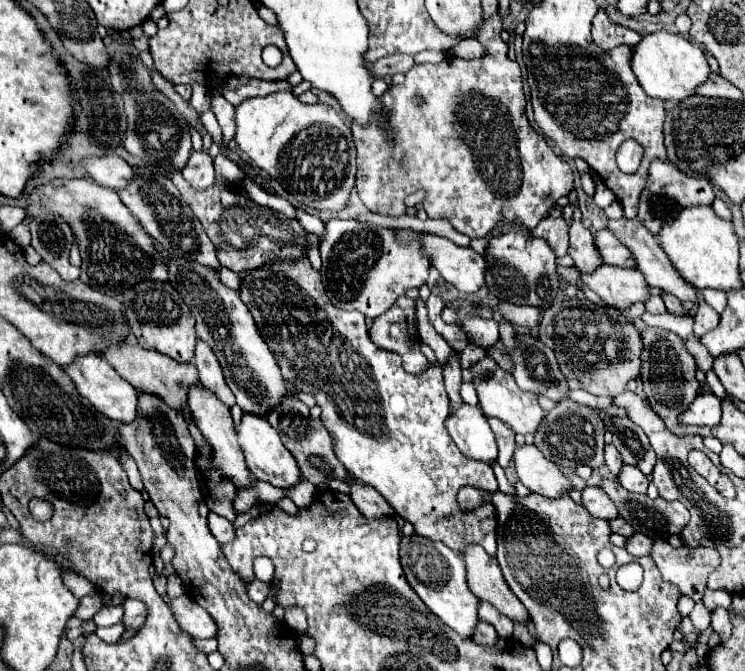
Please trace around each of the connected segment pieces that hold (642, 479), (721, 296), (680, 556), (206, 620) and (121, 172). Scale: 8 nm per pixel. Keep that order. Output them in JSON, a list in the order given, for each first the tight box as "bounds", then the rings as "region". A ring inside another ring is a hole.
[{"bounds":[618,465,648,493],"region":[[[624,465],[624,467],[622,467],[618,481],[620,481],[620,485],[622,485],[624,489],[634,491],[634,493],[646,493],[646,489],[648,489],[648,479],[646,479],[646,475],[644,475],[640,469],[632,467],[632,465]]]},{"bounds":[702,289,728,313],"region":[[[702,289],[702,295],[704,295],[704,301],[714,307],[718,313],[724,311],[728,299],[726,299],[726,293],[724,291],[716,291],[716,289]]]},{"bounds":[650,539,720,601],"region":[[[654,539],[650,557],[656,561],[662,577],[678,585],[680,591],[694,601],[702,599],[708,575],[720,563],[720,555],[712,547],[674,549],[668,541],[660,539]]]},{"bounds":[172,595,216,639],"region":[[[188,595],[172,599],[172,611],[178,625],[192,637],[196,639],[216,637],[216,621],[208,615],[208,611],[204,611],[204,607],[200,607]]]},{"bounds":[82,155,134,191],"region":[[[116,155],[84,159],[82,165],[98,185],[110,187],[114,191],[128,187],[128,183],[134,179],[134,169],[122,157]]]}]

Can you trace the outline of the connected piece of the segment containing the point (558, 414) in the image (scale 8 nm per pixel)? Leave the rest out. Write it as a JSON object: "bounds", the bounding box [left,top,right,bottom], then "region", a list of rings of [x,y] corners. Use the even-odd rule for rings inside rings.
{"bounds":[534,399,604,469],"region":[[[570,399],[560,401],[542,421],[534,435],[534,445],[544,451],[558,467],[578,467],[588,465],[592,469],[604,465],[604,425],[592,407],[574,403]]]}

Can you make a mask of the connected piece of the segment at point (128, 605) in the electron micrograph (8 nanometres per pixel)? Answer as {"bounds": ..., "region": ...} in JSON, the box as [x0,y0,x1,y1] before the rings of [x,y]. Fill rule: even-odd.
{"bounds":[124,599,148,629],"region":[[[126,599],[124,601],[124,623],[126,629],[140,629],[144,619],[148,615],[148,607],[144,607],[144,603],[140,603],[140,599]]]}

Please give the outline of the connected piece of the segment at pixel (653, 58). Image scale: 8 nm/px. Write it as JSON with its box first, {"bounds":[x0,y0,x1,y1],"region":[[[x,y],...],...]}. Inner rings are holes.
{"bounds":[632,31,710,101],"region":[[[656,31],[652,35],[642,37],[638,45],[634,45],[632,71],[638,77],[638,83],[650,97],[658,97],[664,101],[684,101],[696,95],[696,87],[708,81],[710,65],[706,61],[704,49],[686,39],[680,33]]]}

